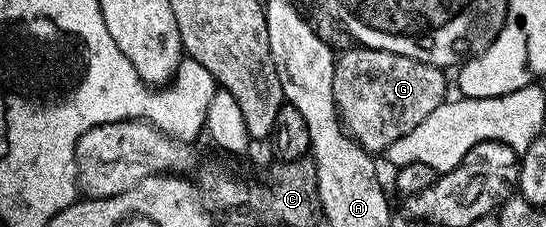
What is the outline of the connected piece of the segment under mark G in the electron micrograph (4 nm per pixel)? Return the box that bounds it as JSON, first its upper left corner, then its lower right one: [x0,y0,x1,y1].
[333,45,447,155]

